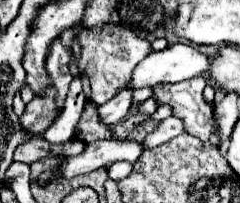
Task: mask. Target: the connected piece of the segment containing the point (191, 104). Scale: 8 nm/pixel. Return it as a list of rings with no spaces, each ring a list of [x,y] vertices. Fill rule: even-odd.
[[[194,77],[174,85],[156,85],[152,95],[158,105],[170,105],[172,115],[182,119],[186,133],[206,143],[212,135],[214,107],[202,99],[206,77]]]

